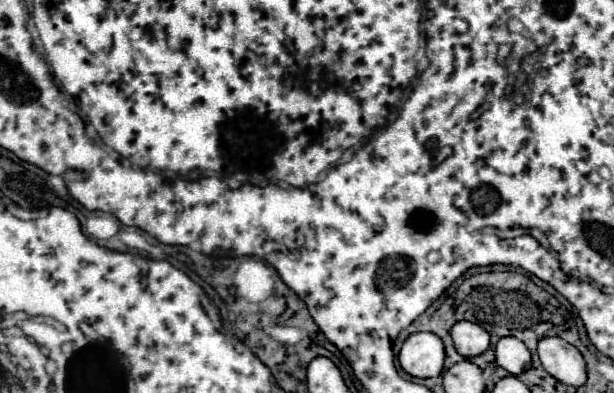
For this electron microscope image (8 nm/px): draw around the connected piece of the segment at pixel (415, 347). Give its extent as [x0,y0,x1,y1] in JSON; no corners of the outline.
[399,333,445,377]

